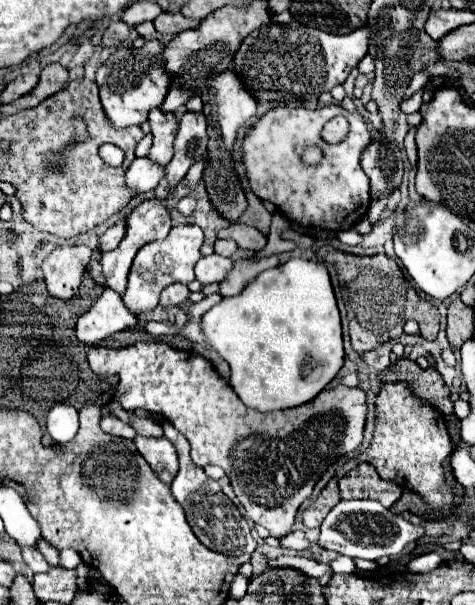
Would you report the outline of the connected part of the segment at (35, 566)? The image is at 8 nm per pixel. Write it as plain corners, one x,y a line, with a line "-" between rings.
23,548
23,560
29,564
33,572
49,572
51,566
45,562
43,554
37,548

